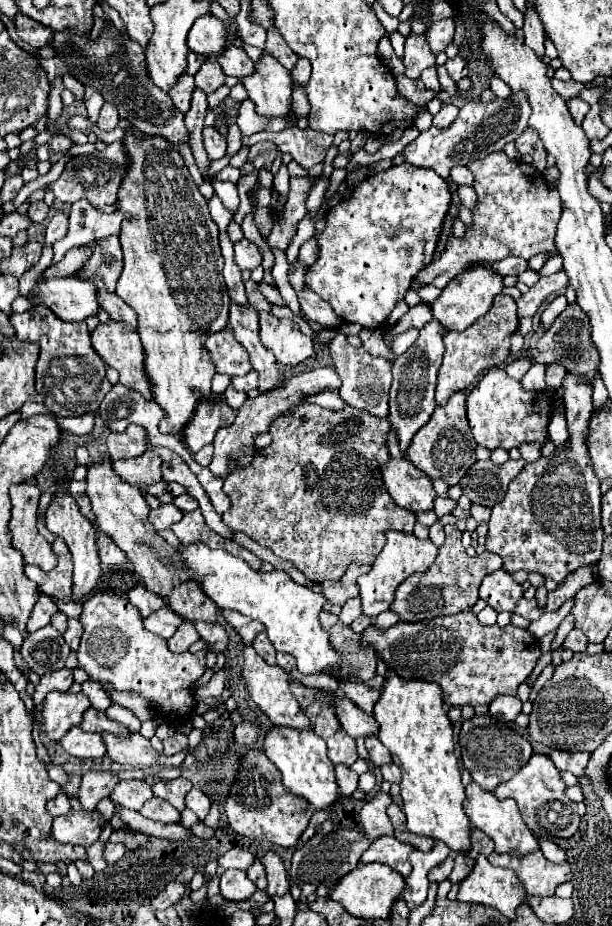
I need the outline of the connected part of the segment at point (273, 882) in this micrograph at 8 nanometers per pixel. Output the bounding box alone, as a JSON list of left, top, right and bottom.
[262,850,290,898]

